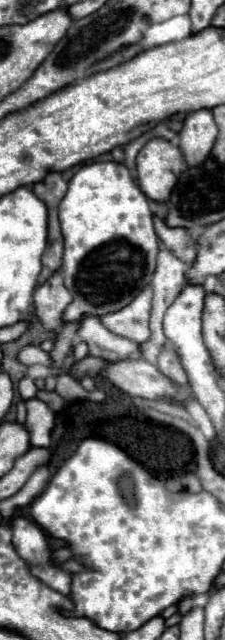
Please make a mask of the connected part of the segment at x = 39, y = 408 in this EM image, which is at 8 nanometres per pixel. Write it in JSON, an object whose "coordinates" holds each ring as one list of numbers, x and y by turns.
{"coordinates":[[36,397,26,401,26,407,28,407,26,427,30,429,32,445,34,447,50,447,56,413,44,401,40,401]]}

